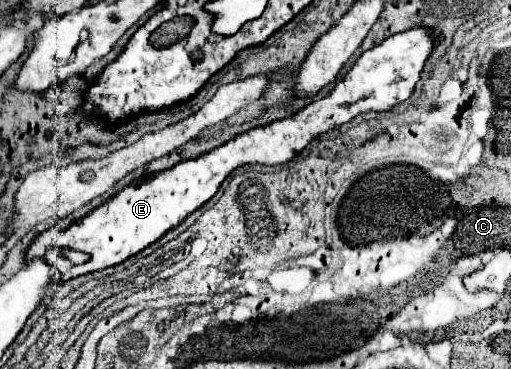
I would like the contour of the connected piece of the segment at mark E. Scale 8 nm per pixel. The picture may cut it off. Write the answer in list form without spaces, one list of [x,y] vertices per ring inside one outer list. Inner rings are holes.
[[[429,26],[411,28],[411,30],[405,30],[401,34],[387,38],[379,46],[363,52],[361,58],[353,64],[353,68],[345,74],[345,78],[323,100],[315,100],[307,104],[303,110],[299,110],[297,114],[287,116],[283,120],[275,120],[265,126],[255,126],[249,132],[235,136],[227,144],[221,144],[201,154],[199,158],[183,160],[175,164],[173,168],[167,168],[153,176],[133,180],[125,190],[121,190],[111,200],[107,200],[105,204],[89,212],[83,220],[75,222],[65,232],[47,230],[41,236],[37,236],[37,240],[27,250],[27,258],[47,256],[47,260],[55,266],[63,282],[69,278],[87,274],[87,272],[103,270],[119,262],[125,262],[129,256],[141,252],[143,248],[159,240],[167,230],[179,226],[191,212],[195,212],[199,206],[211,200],[215,192],[219,190],[221,182],[239,166],[285,164],[293,160],[319,134],[329,132],[331,128],[343,126],[359,114],[387,112],[395,108],[397,104],[405,102],[413,94],[415,84],[421,78],[423,64],[431,56],[435,42],[437,42],[437,36],[433,28]],[[65,246],[91,254],[89,262],[81,266],[73,266],[71,262],[67,262],[61,256],[61,252],[55,250],[55,248],[65,248]]]

